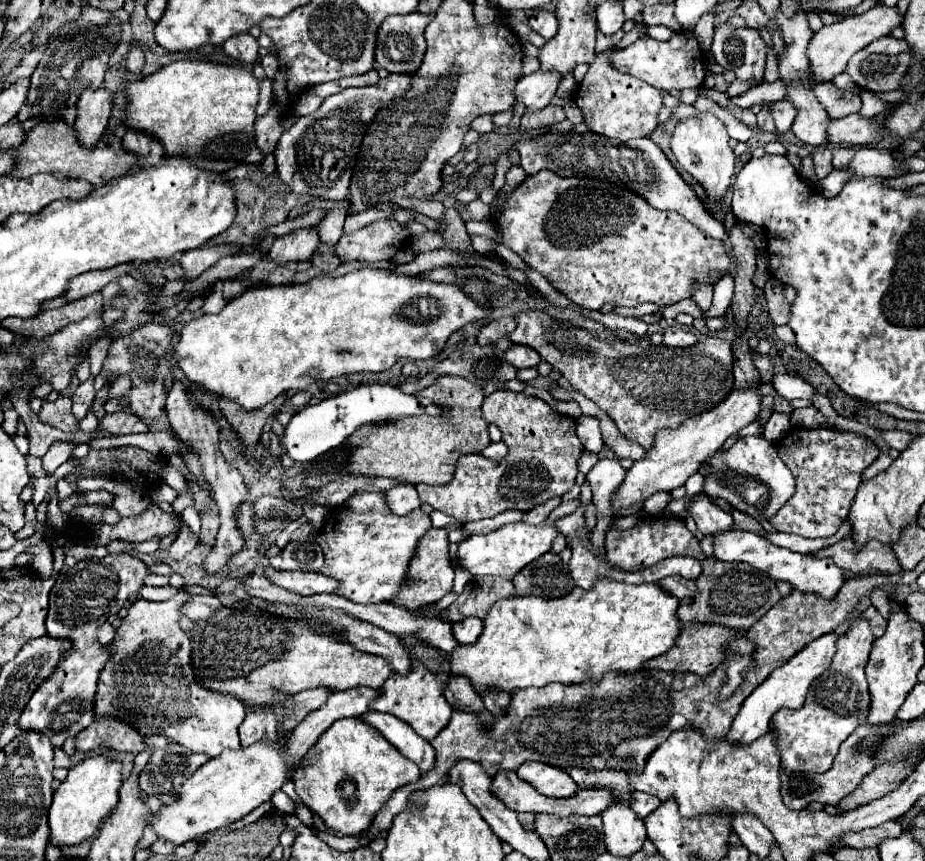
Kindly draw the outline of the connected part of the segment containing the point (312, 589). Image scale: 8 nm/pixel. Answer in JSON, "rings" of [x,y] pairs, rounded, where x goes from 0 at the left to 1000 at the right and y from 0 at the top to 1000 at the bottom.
{"rings":[[[293,656],[286,659],[286,670],[317,689],[341,691],[341,689],[362,689],[366,677],[362,672],[347,666],[330,666],[330,663],[297,663]]]}

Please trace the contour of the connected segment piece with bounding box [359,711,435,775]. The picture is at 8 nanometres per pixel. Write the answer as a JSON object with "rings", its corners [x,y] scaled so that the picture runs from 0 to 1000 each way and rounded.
{"rings":[[[397,826],[395,830],[388,830],[388,835],[405,844],[440,882],[451,886],[457,900],[470,889],[470,870],[466,868],[466,863],[453,858],[453,854],[449,854],[449,849],[444,849],[444,844],[440,844],[440,840],[436,840],[434,835],[427,835],[425,830],[412,826]]]}

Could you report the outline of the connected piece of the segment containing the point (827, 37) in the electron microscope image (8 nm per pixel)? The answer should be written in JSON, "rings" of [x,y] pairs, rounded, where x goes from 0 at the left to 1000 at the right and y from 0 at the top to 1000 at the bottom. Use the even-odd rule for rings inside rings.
{"rings":[[[946,6],[942,8],[939,13],[931,15],[931,17],[916,17],[914,22],[909,24],[903,24],[894,31],[888,31],[877,50],[875,50],[875,71],[877,71],[877,80],[881,85],[881,94],[896,94],[901,92],[905,85],[914,82],[916,78],[916,71],[926,62],[931,59],[933,55],[937,55],[939,50],[961,41],[965,34],[974,31],[976,29],[976,17],[972,15],[970,8],[957,8],[957,6]]]}

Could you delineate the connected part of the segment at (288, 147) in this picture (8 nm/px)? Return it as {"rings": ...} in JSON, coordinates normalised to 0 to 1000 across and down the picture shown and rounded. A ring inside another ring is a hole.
{"rings":[[[425,85],[408,99],[366,106],[349,117],[349,122],[330,136],[323,136],[312,150],[306,152],[299,173],[299,201],[315,222],[328,226],[343,226],[356,233],[373,231],[377,226],[377,210],[386,187],[388,168],[397,143],[416,124],[418,117],[434,113],[444,99],[444,87]]]}

